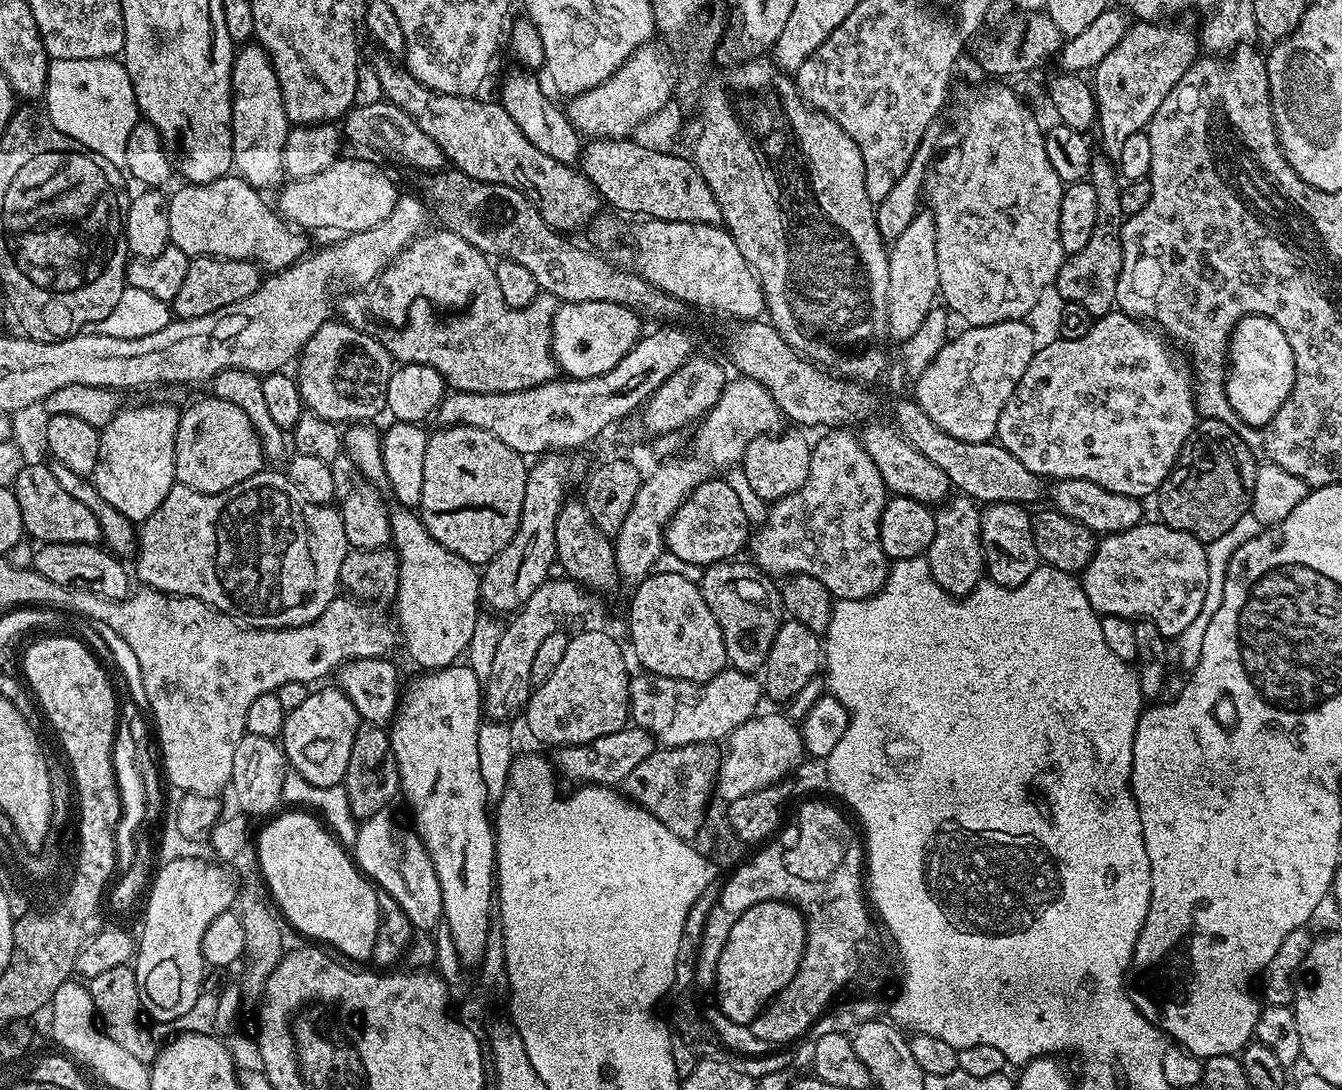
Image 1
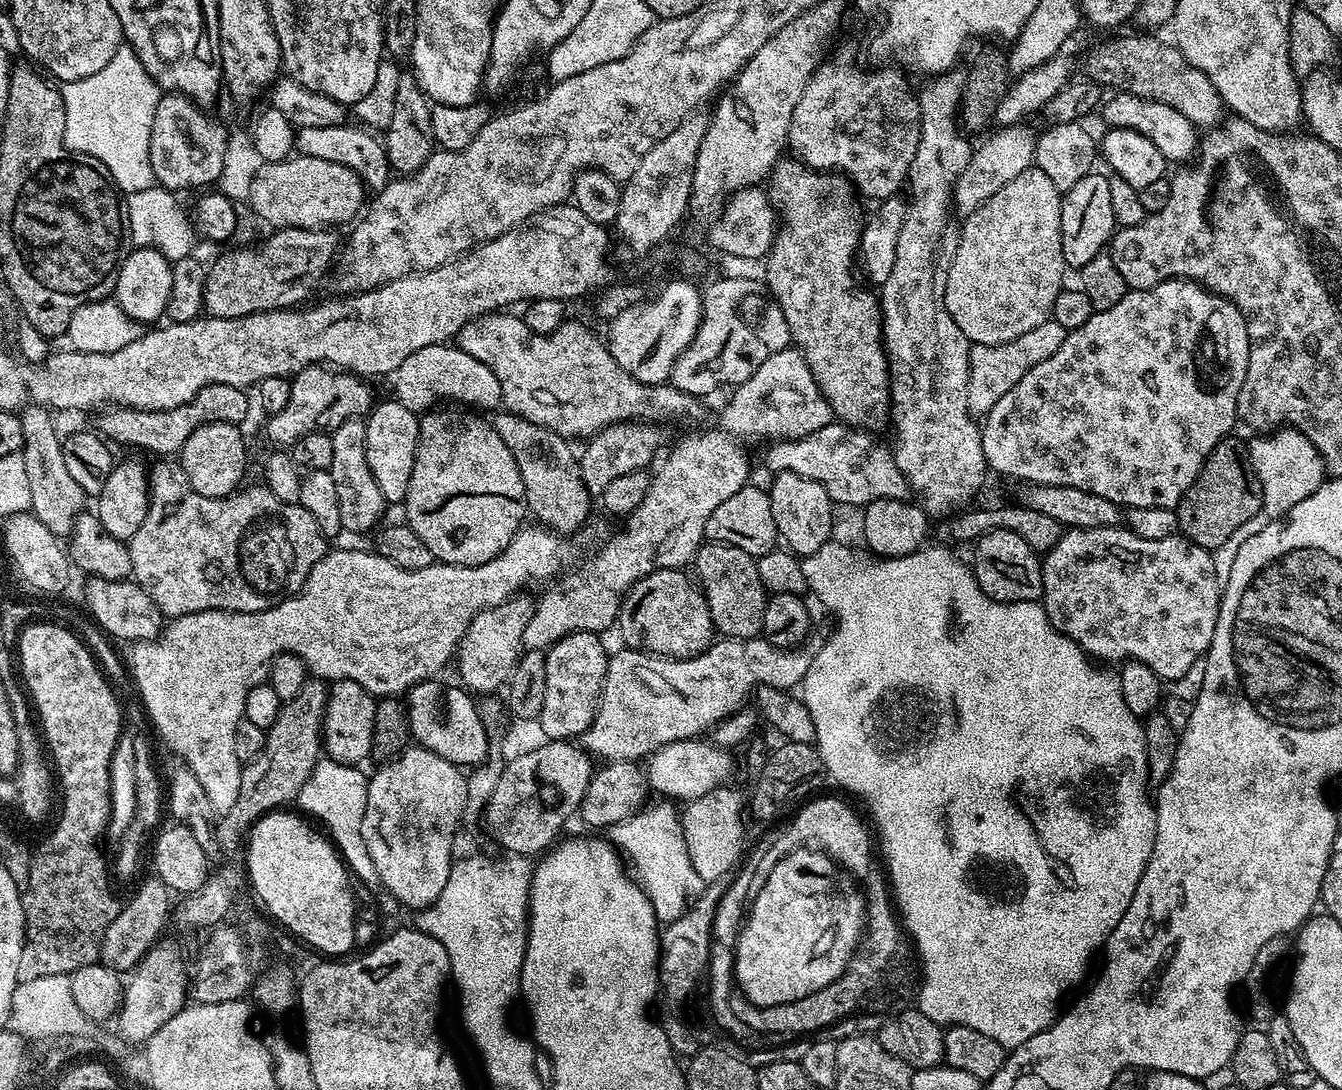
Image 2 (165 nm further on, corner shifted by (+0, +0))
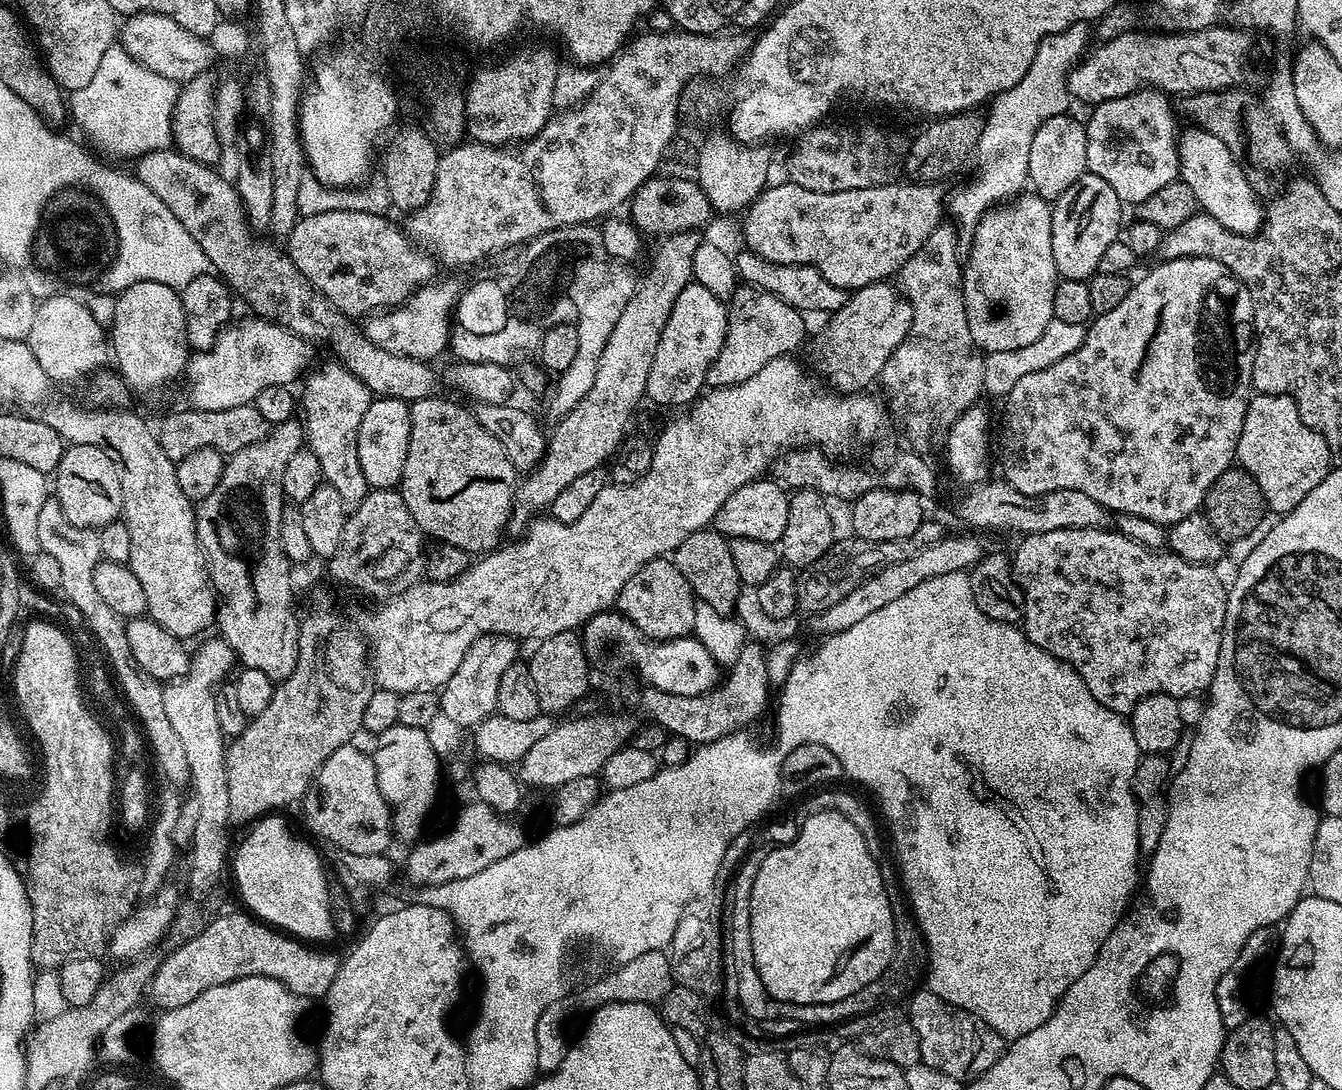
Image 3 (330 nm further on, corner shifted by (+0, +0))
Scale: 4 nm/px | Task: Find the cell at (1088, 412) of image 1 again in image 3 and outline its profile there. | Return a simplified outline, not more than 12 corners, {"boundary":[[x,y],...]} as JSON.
{"boundary":[[1164,260],[1003,401],[1003,479],[1165,526],[1233,467],[1254,306]]}

